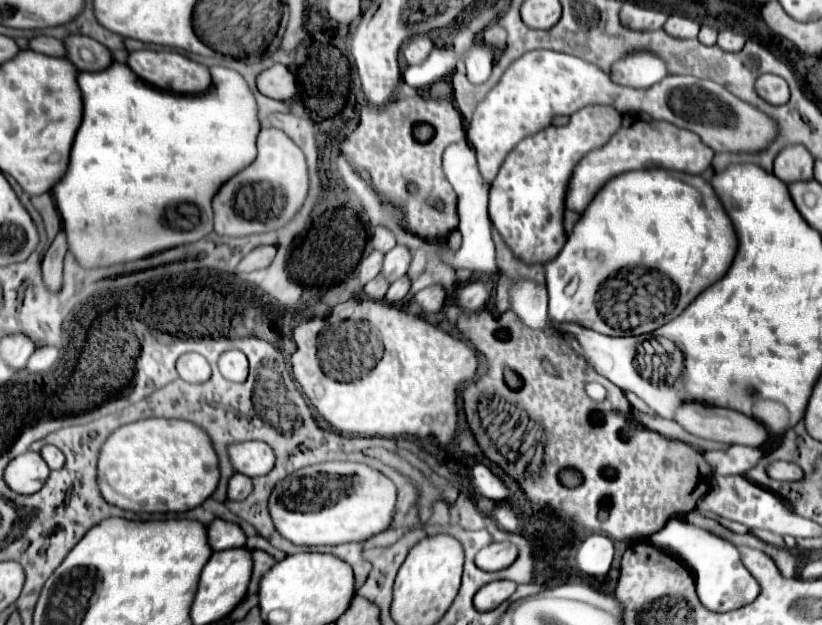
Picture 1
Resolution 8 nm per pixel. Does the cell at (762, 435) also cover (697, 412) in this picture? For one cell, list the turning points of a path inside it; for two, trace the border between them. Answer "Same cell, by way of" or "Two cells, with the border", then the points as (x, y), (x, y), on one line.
Same cell, by way of (729, 434)

